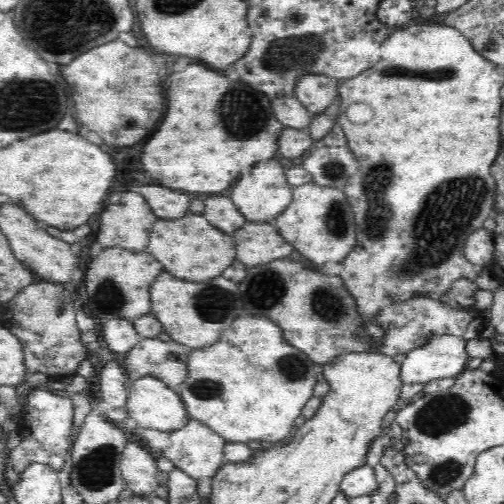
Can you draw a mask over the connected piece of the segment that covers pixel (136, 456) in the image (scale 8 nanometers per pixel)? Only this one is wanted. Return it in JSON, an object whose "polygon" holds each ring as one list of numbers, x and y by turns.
{"polygon":[[128,443,122,452,120,473,125,480,126,488,135,494,148,495,154,493,159,486,157,481,157,462,148,452,136,443]]}

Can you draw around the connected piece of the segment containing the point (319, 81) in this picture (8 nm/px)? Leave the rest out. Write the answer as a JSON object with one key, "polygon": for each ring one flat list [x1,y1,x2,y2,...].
{"polygon":[[300,73,295,78,294,96,311,114,322,112,339,100,337,79,320,73]]}

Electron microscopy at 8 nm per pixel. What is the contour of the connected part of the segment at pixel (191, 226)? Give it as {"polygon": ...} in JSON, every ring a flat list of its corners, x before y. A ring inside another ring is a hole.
{"polygon":[[189,210,181,218,154,219,149,236,144,249,162,263,164,271,181,279,189,279,191,283,220,276,236,257,231,234,210,224,203,214,194,214]]}

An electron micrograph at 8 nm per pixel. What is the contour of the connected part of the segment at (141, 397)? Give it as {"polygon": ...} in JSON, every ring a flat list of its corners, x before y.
{"polygon":[[144,377,133,381,128,380,125,389,127,390,127,395,124,407,128,409,128,416,136,422,138,429,172,433,182,429,187,420,190,419,179,395,156,378]]}

